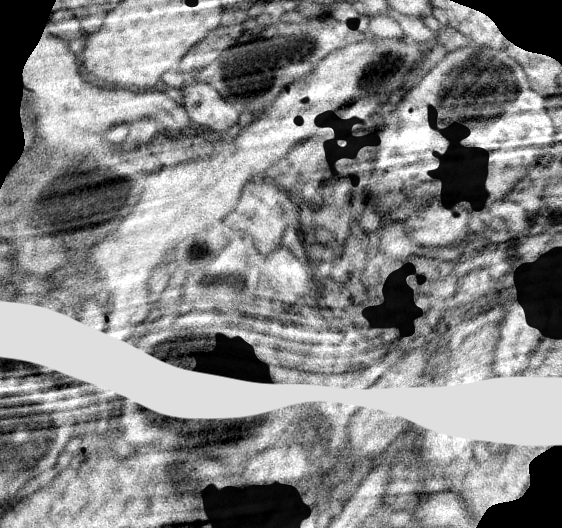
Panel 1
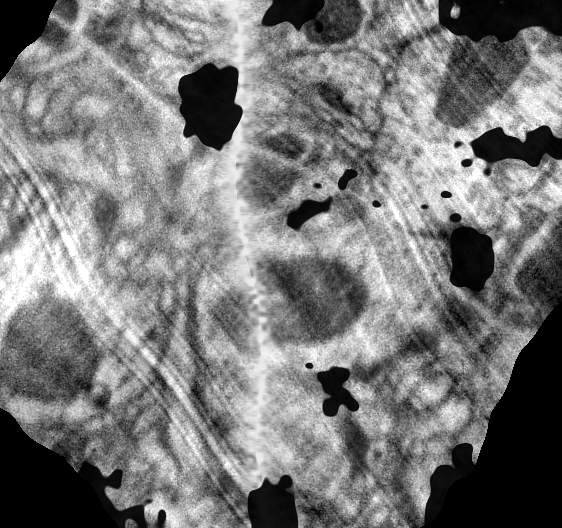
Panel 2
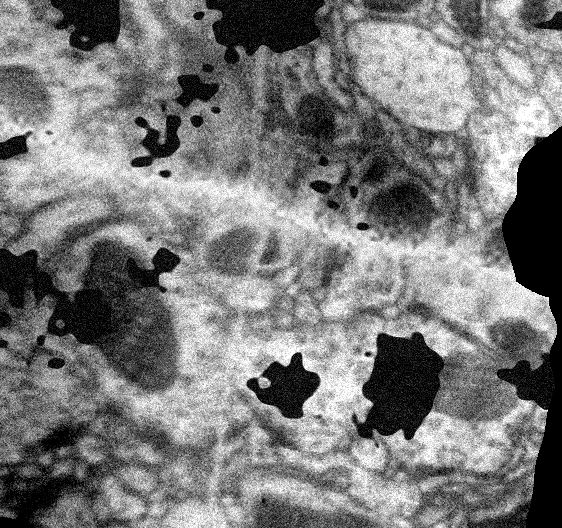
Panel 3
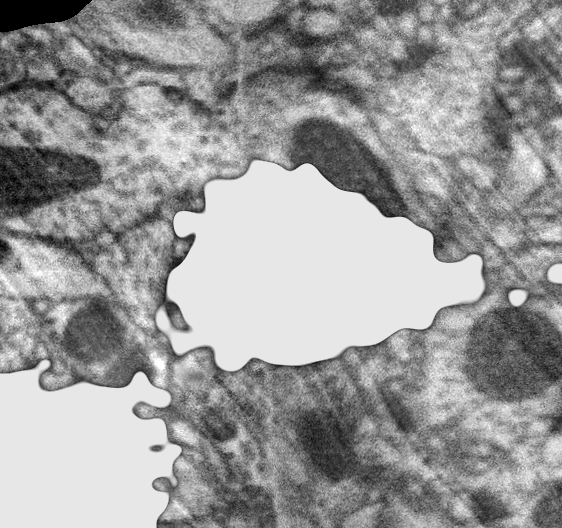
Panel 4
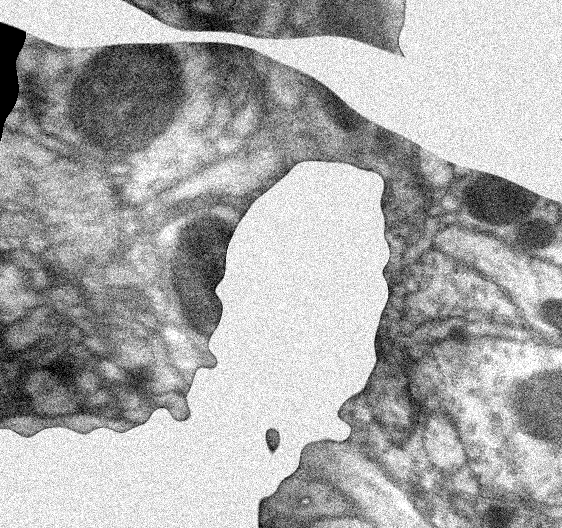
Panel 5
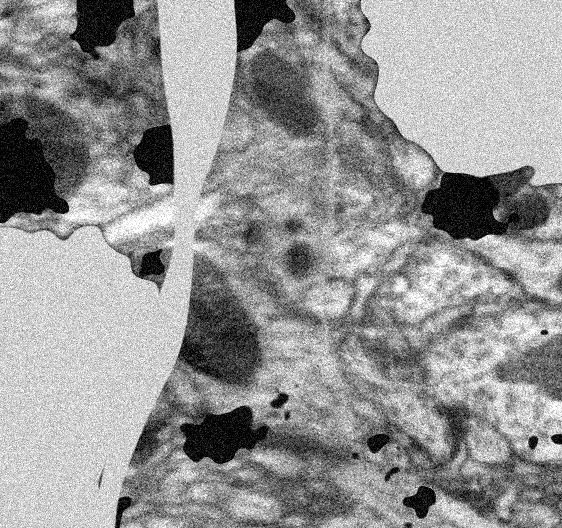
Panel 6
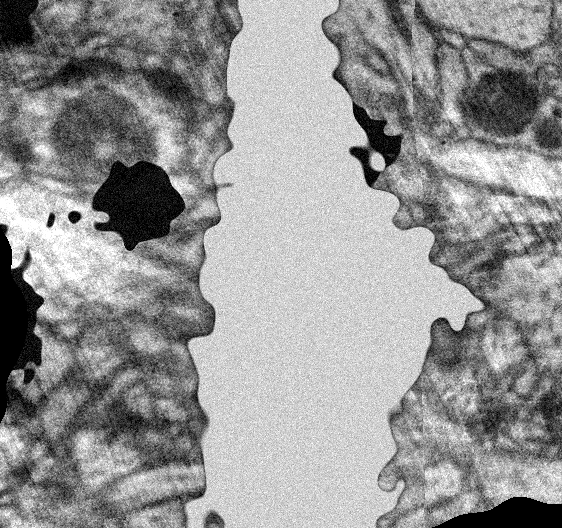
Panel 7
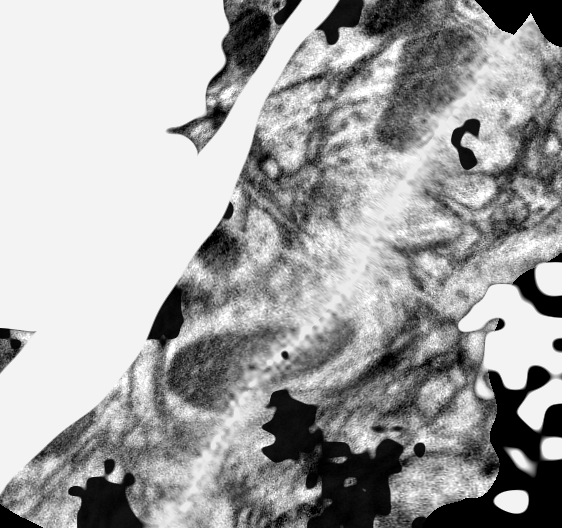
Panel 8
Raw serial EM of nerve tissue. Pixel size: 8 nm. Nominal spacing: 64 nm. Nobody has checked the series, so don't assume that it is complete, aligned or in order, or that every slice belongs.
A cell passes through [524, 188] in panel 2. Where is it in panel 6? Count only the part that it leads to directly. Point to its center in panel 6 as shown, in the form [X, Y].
[485, 443]

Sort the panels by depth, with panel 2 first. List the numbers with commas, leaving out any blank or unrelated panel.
2, 3, 4, 8, 6, 5, 7, 1

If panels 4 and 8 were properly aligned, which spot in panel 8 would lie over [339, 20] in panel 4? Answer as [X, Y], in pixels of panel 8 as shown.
[421, 411]

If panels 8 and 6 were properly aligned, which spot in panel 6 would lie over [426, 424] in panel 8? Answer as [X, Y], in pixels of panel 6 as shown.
[214, 511]

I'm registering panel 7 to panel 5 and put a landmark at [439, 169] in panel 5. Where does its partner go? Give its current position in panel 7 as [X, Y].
[429, 86]

